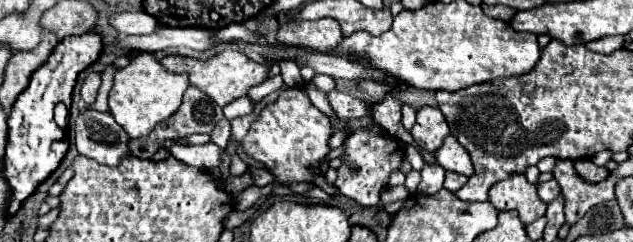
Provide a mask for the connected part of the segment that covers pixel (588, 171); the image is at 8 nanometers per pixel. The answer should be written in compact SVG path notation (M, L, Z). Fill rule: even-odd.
M584 159L576 161L576 171L580 173L580 177L584 177L590 183L598 183L610 175L610 171L606 167L598 167L592 161L584 161Z

